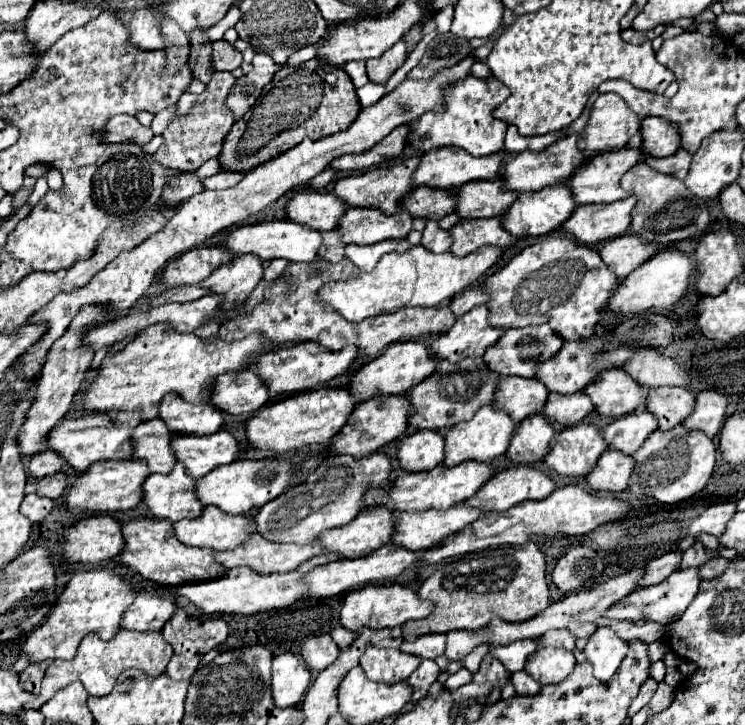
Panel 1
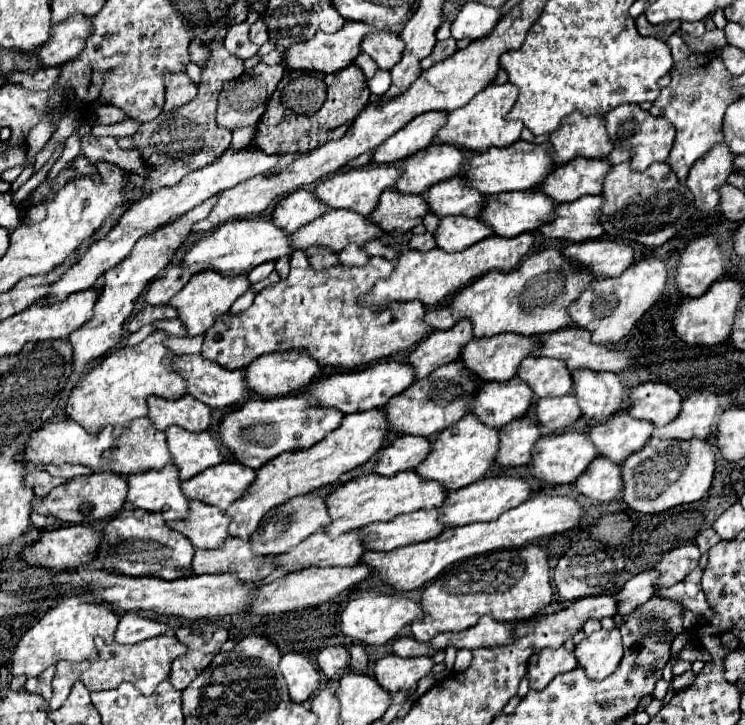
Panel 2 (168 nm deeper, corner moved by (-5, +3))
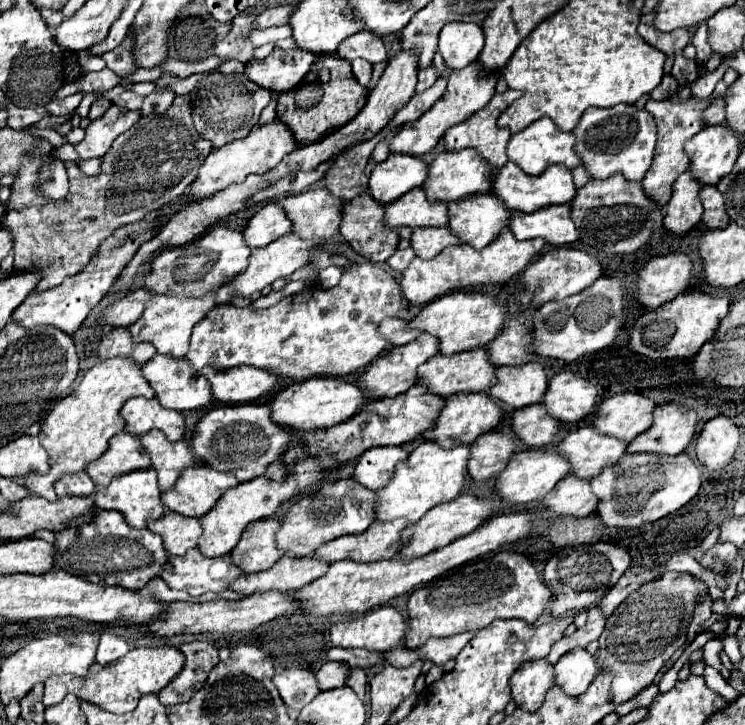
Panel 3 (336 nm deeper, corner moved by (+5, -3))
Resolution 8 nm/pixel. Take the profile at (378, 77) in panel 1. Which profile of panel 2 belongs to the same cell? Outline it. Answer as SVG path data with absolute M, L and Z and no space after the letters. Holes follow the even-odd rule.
M372 30L362 38L360 50L366 52L378 64L378 68L390 70L402 56L402 40L394 32Z

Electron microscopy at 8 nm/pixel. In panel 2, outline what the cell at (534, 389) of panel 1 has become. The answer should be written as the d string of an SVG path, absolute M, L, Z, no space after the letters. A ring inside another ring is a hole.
M518 378L508 382L484 382L470 404L470 414L492 428L502 428L526 414L532 396L528 384Z

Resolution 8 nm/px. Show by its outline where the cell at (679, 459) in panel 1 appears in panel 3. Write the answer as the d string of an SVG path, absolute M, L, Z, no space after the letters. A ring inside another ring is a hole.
M628 454L628 468L606 468L600 476L592 478L592 492L600 498L598 514L608 526L622 526L622 528L634 528L642 526L646 522L654 522L666 514L676 512L684 504L688 504L700 490L700 472L692 458L684 454L676 456L658 456L658 454Z

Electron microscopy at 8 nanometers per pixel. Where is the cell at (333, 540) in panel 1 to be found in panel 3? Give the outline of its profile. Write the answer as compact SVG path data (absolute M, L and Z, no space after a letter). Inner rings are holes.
M282 556L272 570L264 570L260 574L242 574L230 590L242 592L244 596L254 592L268 592L268 590L300 590L302 586L314 582L316 578L328 572L328 562L320 562L314 556Z

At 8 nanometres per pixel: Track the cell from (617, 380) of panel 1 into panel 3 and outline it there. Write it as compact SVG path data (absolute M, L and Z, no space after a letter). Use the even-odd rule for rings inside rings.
M558 372L548 382L548 394L544 394L544 404L548 414L560 422L588 422L596 408L598 390L596 386L576 372Z

